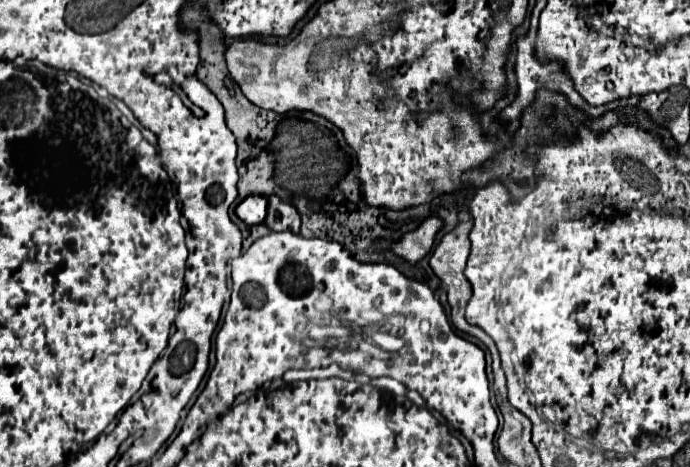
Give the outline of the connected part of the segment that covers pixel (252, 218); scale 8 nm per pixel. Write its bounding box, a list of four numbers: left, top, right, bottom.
[236,195,268,225]

